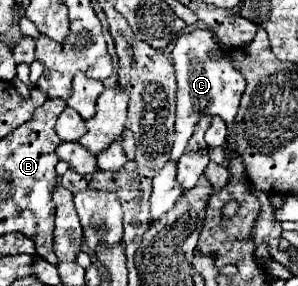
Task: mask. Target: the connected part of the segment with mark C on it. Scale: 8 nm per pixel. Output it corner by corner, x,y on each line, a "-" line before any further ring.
196,28
188,34
182,34
176,40
176,46
172,50
174,58
174,70
176,70
176,80
178,80
178,106
176,106
176,132
174,132
174,146
172,146
172,162
178,162
190,136
196,126
196,122
204,114
214,114
224,118
228,129
227,147
230,150
230,162
228,162
229,172
242,178
242,182
248,182
246,169
242,158
236,154
236,130
234,130
234,118
238,112
240,98
246,88
246,80
238,68
232,64
232,56
226,52
224,58
210,58
210,52
214,50
226,50
226,46
220,42
218,34
210,28

